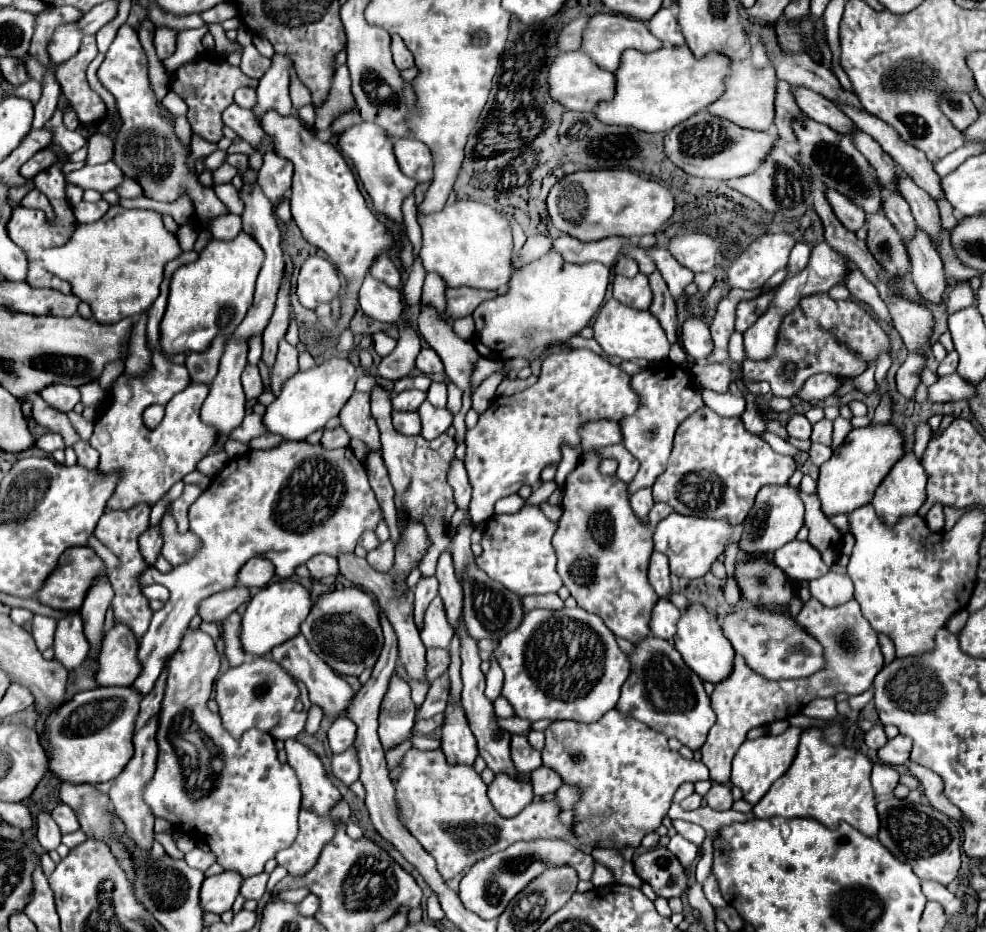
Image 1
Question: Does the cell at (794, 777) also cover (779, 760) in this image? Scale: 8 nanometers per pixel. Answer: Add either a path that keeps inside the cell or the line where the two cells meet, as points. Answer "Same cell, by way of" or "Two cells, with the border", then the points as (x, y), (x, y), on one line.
Two cells, with the border (753, 806), (759, 803), (759, 800), (767, 794), (769, 788), (781, 778), (793, 763), (797, 755), (800, 735), (803, 730)

